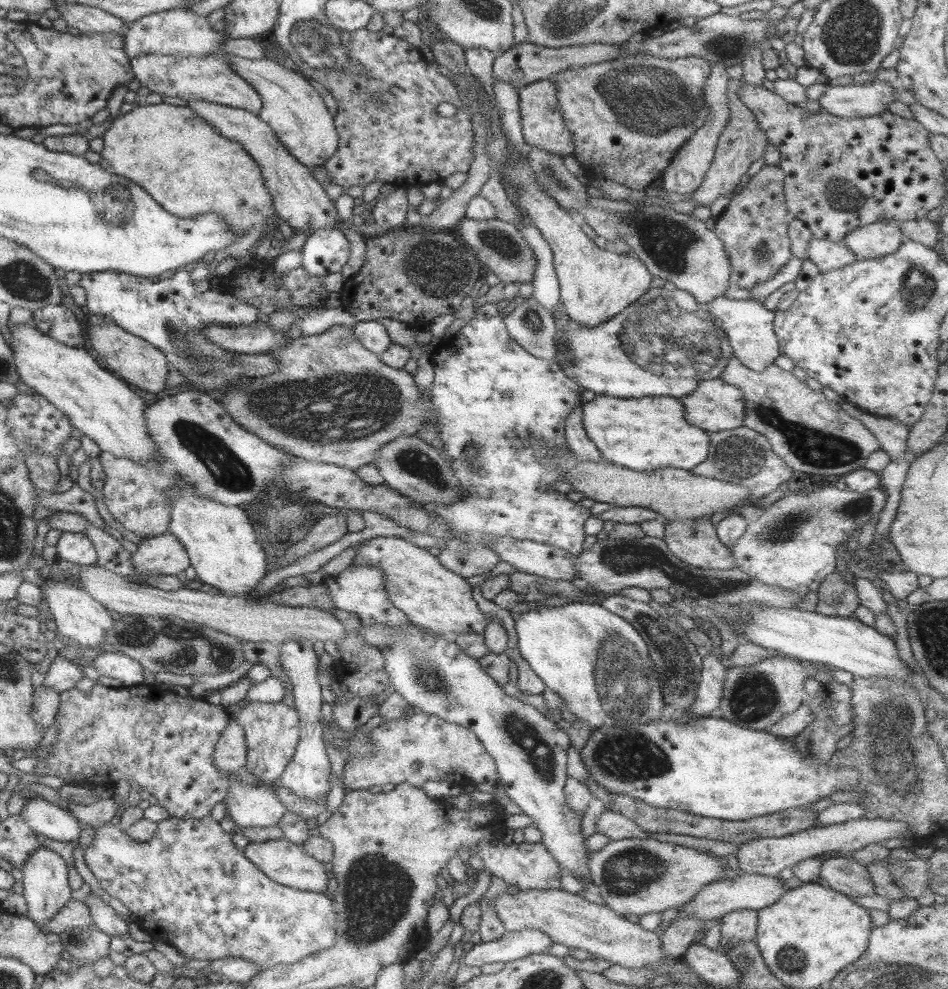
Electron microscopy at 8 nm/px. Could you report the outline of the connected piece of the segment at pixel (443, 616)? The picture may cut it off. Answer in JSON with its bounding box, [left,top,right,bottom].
[351,536,488,638]

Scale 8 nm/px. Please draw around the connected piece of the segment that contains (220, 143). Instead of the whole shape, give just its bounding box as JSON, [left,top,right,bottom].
[101,103,276,236]

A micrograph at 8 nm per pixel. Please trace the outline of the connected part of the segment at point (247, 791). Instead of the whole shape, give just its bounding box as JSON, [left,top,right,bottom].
[223,775,288,827]

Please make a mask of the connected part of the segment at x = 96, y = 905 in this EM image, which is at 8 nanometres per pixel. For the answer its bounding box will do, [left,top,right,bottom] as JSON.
[82,896,130,936]

